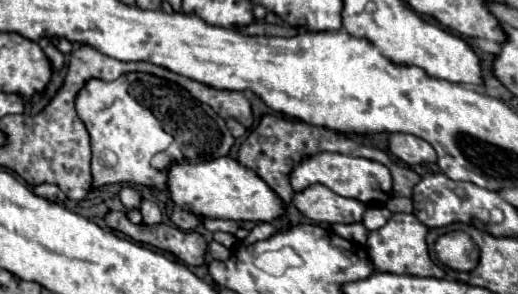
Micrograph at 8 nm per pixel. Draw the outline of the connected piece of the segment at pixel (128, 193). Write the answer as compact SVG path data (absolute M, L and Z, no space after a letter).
M123 186L121 192L119 192L119 198L121 198L121 202L123 202L123 206L127 210L139 208L139 204L141 204L141 196L139 196L139 192L133 186Z

